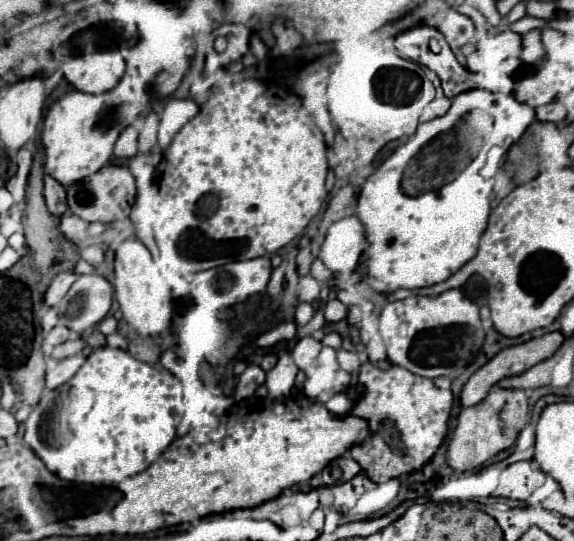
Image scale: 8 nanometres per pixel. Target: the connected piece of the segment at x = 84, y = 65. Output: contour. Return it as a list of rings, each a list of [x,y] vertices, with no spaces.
[[[118,50],[74,56],[66,60],[62,72],[76,90],[102,94],[120,82],[124,74],[124,56]]]

